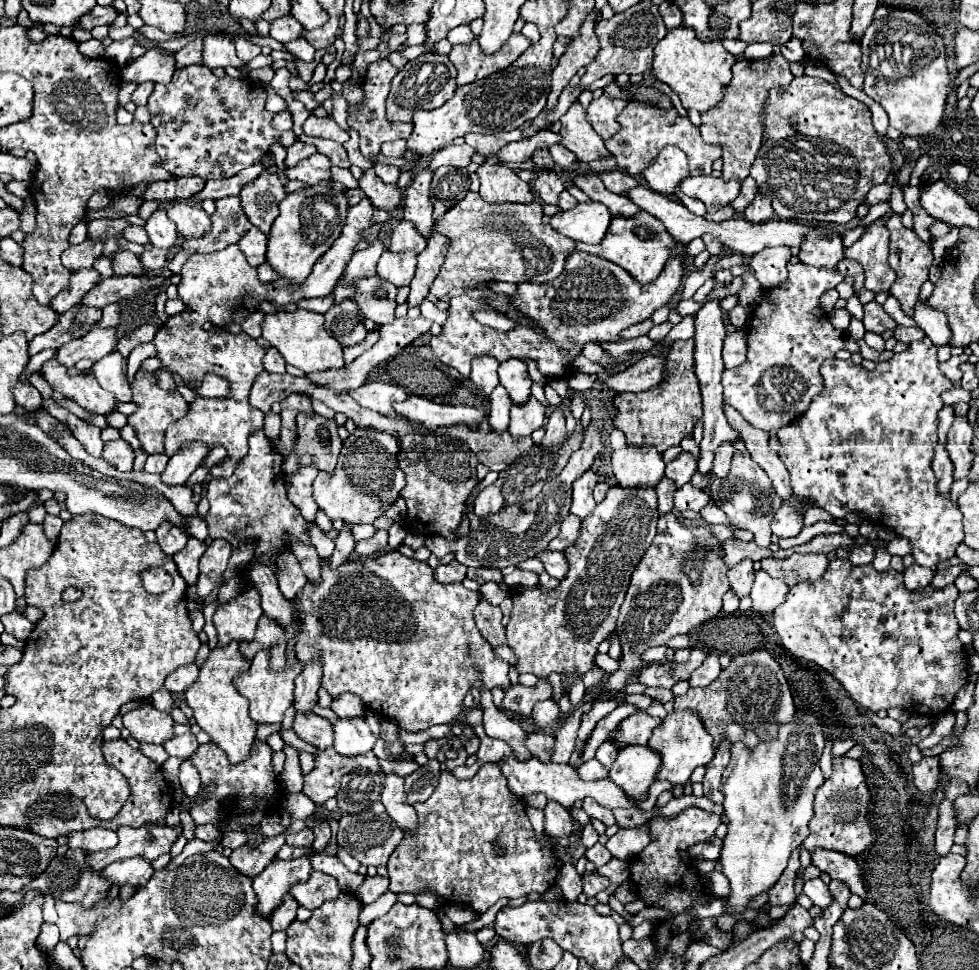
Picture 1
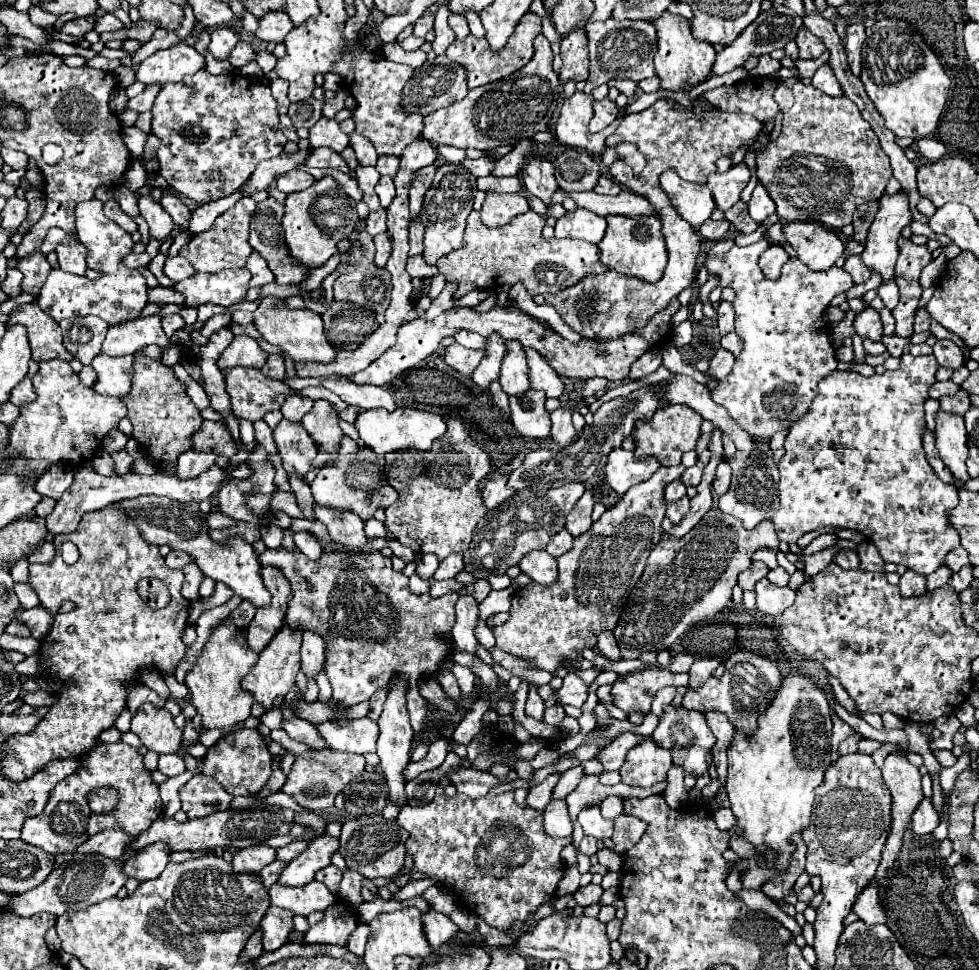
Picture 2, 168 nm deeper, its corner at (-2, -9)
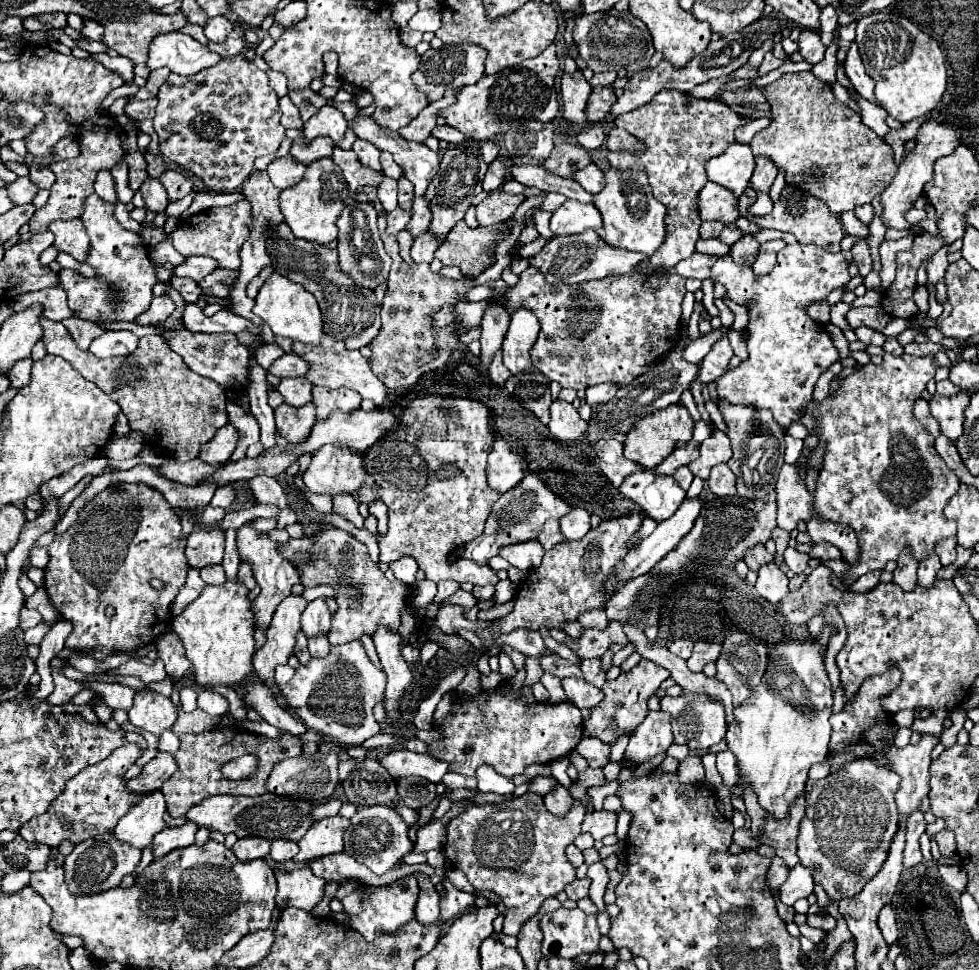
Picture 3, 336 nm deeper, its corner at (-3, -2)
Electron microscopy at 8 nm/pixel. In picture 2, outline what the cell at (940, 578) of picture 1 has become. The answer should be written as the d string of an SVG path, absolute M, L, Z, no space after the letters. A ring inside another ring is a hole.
M942 565L938 571L934 571L932 575L928 575L926 579L928 579L928 583L926 583L926 587L928 587L928 591L934 591L934 589L940 589L942 585L946 585L948 581L950 581L950 577L952 577L952 573L950 573L950 569L946 569L946 565Z

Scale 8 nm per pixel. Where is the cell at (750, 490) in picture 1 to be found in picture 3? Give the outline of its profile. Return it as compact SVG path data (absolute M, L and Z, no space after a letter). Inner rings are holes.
M715 402L731 438L733 456L727 462L737 476L737 494L743 498L763 498L775 490L779 470L783 466L785 430L771 418L769 410L755 410L755 406L731 406L731 402Z

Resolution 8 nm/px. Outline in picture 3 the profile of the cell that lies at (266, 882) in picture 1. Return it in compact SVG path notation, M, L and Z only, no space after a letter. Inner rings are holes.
M339 814L333 818L317 820L311 830L299 840L299 854L293 858L295 862L309 862L319 856L343 852L343 834L349 828L349 820Z

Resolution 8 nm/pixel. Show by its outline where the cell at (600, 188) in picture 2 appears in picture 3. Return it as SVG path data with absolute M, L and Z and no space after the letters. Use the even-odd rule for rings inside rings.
M589 164L589 166L585 166L585 168L575 170L573 180L579 182L579 184L581 184L587 192L591 192L591 194L597 194L597 192L603 188L603 172L601 172L595 164Z

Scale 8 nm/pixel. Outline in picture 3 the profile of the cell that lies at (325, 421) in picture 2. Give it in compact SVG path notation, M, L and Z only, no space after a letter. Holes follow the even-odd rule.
M313 386L313 400L317 404L317 420L325 420L329 412L333 410L343 410L343 412L351 412L361 408L361 396L347 390L347 388L339 388L339 390L331 390L331 388L321 388L321 386Z

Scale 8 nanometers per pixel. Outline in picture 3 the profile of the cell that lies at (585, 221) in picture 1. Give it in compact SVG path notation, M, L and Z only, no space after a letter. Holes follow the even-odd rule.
M567 200L551 216L551 232L555 236L579 234L583 230L597 230L601 226L601 214L593 204L583 204L575 200Z

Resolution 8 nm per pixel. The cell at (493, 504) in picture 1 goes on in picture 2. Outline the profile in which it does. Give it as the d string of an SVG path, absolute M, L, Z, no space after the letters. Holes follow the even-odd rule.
M494 469L494 477L488 481L486 489L482 491L482 499L488 509L496 509L500 503L504 503L508 497L514 495L514 491L506 487L506 481L508 477L500 475L500 471Z

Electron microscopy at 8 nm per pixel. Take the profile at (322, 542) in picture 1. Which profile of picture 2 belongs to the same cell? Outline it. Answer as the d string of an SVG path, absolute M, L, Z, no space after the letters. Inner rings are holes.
M294 533L294 543L296 543L296 547L304 553L304 555L308 555L310 559L316 559L316 557L322 557L322 553L324 553L324 549L322 549L322 545L312 537L312 535L308 535L308 533Z

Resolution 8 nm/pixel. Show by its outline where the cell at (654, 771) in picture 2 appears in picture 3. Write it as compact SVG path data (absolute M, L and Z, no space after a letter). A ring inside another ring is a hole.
M651 712L643 720L643 724L637 728L637 732L629 738L629 746L625 750L625 758L633 764L643 764L649 758L665 752L673 744L669 714Z

